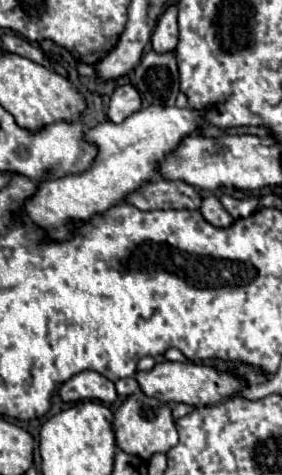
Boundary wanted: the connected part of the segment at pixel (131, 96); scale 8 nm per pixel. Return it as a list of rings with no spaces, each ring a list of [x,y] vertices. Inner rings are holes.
[[[122,85],[116,87],[112,99],[110,99],[110,107],[108,107],[108,119],[112,123],[122,123],[128,115],[136,113],[142,107],[140,95],[132,85]]]

